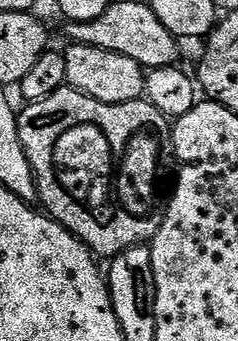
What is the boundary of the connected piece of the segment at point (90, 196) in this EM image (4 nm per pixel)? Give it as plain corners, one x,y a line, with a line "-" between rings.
63,87
60,91
56,91
52,95
48,95
48,99
40,99
39,101
31,101
29,104
25,106
26,110
19,112
18,123
19,123
19,133
20,140
23,144
24,151
27,152
28,162
31,164
32,171
34,172
35,183
38,187
38,196
37,200
40,202
41,208
45,210
49,216
53,217
54,220
60,222
67,229
73,237
78,238
79,241
82,242
83,245
86,246
87,249
90,250
91,254
97,255
99,258
106,257
105,259
113,259
115,257
120,256
124,251
128,251
132,247
136,247
137,245
146,245
147,243
154,240
154,237
160,231
160,227
164,223
164,219
166,218
166,207
168,204
168,185
166,189
166,172
170,169
170,161
172,165
172,158
174,157
174,146
172,144
172,125
171,122
164,116
159,109
148,100
141,101
129,101
128,103
124,103
123,105
113,105
112,103
100,103
96,99
92,99
88,95
84,95
80,91
76,91
75,89
71,89
69,87

